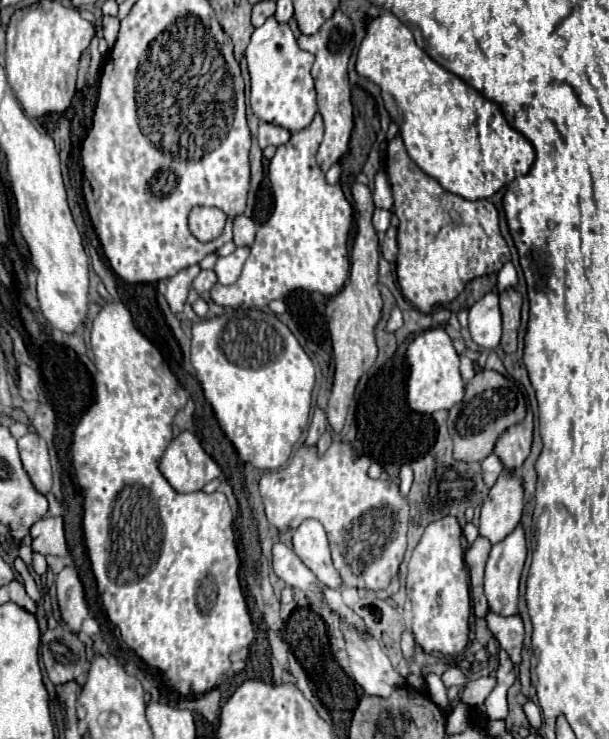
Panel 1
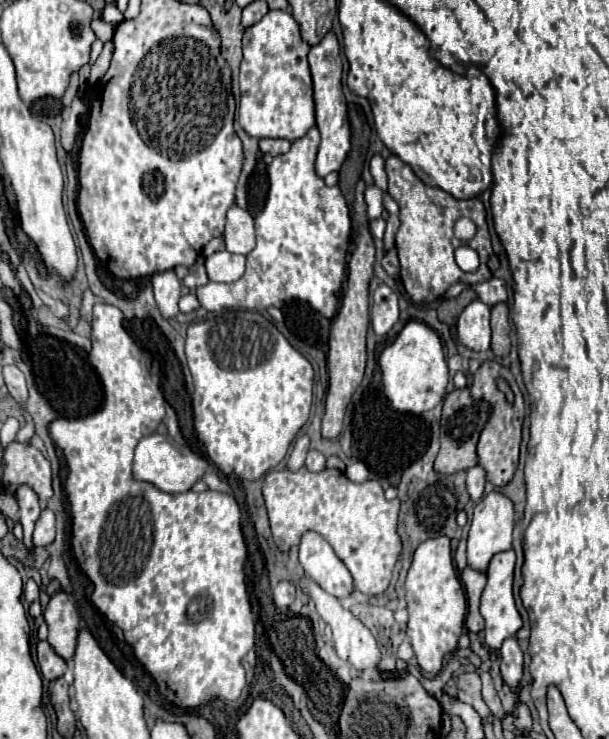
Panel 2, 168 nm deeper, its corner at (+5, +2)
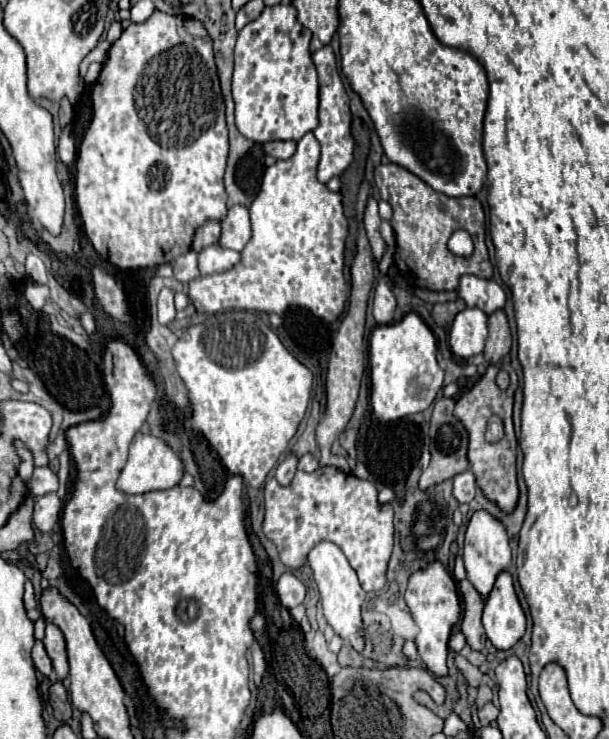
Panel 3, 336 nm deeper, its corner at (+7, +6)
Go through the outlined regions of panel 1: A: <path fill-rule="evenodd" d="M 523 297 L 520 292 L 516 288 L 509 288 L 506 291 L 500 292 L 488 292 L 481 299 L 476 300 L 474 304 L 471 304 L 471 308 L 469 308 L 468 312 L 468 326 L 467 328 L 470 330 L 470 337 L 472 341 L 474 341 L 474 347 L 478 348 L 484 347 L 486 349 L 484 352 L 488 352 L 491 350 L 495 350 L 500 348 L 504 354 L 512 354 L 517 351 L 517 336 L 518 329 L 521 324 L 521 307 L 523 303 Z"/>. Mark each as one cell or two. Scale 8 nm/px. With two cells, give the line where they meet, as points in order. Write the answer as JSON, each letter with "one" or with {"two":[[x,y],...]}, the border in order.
{"A":{"two":[[499,294],[498,305],[502,328],[498,343],[499,347]]}}

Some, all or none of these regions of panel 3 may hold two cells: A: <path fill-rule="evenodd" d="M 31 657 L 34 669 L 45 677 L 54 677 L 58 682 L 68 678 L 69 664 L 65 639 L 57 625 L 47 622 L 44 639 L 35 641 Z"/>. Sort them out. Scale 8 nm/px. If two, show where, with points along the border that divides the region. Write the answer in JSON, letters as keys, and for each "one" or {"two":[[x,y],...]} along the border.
{"A":{"two":[[42,641],[45,652],[51,661],[53,676]]}}

